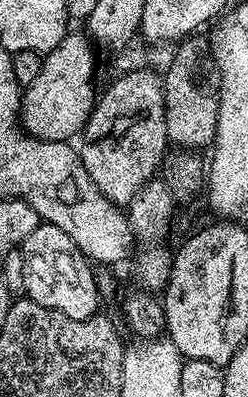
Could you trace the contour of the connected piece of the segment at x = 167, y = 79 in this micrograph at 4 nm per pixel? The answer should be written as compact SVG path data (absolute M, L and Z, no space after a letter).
M196 35L189 36L175 46L176 54L173 55L168 70L163 70L162 80L166 107L166 135L169 142L177 149L204 151L216 139L220 102L217 94L213 90L211 93L200 82L200 76L204 73L204 57L206 61L206 45L198 38Z

